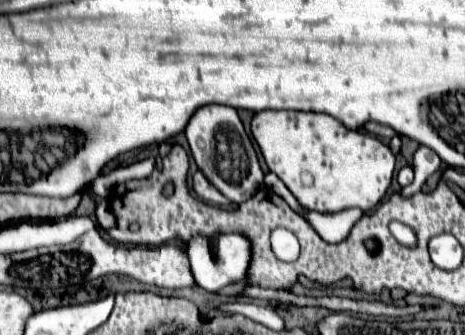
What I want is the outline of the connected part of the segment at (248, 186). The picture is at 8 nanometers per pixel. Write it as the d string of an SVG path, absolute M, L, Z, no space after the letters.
M204 106L192 114L186 130L184 130L192 156L200 168L200 172L234 204L246 202L254 196L254 192L264 189L264 172L256 160L254 146L238 118L238 112L228 106Z

